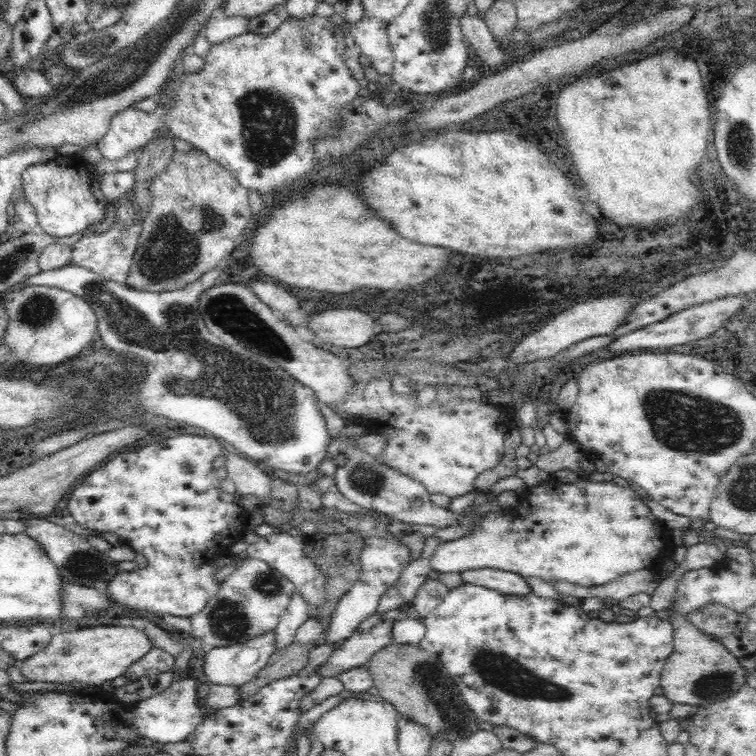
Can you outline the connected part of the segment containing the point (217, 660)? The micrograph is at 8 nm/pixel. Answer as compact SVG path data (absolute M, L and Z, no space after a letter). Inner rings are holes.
M270 631L243 643L213 647L203 656L208 683L236 687L246 685L266 666L274 652L274 642L274 631Z

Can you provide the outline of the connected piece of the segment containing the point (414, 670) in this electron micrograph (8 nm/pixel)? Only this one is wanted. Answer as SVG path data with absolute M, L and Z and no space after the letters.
M387 644L370 658L366 667L384 701L397 711L400 718L426 729L434 740L442 735L453 745L456 740L470 738L474 732L482 730L480 719L470 711L454 678L450 677L438 656L431 655L419 644Z

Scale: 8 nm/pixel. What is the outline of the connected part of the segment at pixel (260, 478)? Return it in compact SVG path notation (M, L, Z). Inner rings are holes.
M234 453L224 454L226 456L227 478L234 482L238 492L242 496L252 494L264 502L271 493L271 476L256 467L255 462L250 462L246 457Z

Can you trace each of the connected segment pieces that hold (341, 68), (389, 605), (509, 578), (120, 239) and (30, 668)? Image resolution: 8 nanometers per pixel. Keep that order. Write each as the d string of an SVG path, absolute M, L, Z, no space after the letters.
M316 13L310 15L306 18L292 18L291 16L286 18L284 22L280 22L276 26L276 30L272 30L270 34L258 34L257 32L246 32L244 34L234 36L225 40L224 42L219 42L218 44L212 45L210 51L205 55L206 64L202 70L198 72L191 72L184 75L181 81L173 86L173 93L171 98L171 107L166 109L166 107L158 107L152 113L145 113L142 110L132 109L132 107L124 109L118 114L115 114L110 120L110 126L106 131L106 134L99 138L95 143L95 147L98 148L102 159L108 161L117 161L121 158L125 158L127 154L130 154L132 150L144 147L144 144L148 140L152 140L154 136L160 136L162 130L165 130L165 134L171 134L176 138L182 138L186 140L188 144L192 144L196 150L205 152L212 160L219 162L224 169L228 171L248 191L256 191L260 196L267 196L270 194L275 194L281 186L288 186L291 184L302 180L304 175L310 174L316 164L315 160L315 140L320 137L327 137L332 135L332 137L337 137L345 126L343 126L343 110L346 105L349 105L356 96L358 96L358 91L360 90L360 85L358 80L354 78L352 72L344 59L346 56L352 54L352 51L347 47L345 43L344 31L341 27L334 24L331 21L330 16L319 16Z
M429 537L425 540L422 554L406 566L399 581L382 595L378 608L368 618L364 618L352 634L381 623L384 621L382 615L388 610L411 603L420 585L429 579L429 573L433 570L431 558L440 543L438 537Z
M493 568L474 569L461 572L464 583L475 584L476 586L486 586L492 590L497 590L502 594L526 596L531 592L532 587L524 576L498 570Z
M132 192L125 193L125 197L120 195L114 202L118 202L114 224L106 232L89 236L83 235L80 240L75 242L71 247L72 263L89 269L106 280L125 284L130 268L134 263L137 244L140 234L142 234L142 226L144 226L145 214L138 207Z
M96 625L69 632L55 630L50 642L16 665L28 680L54 685L96 687L124 675L128 666L140 660L152 648L152 641L131 626Z

